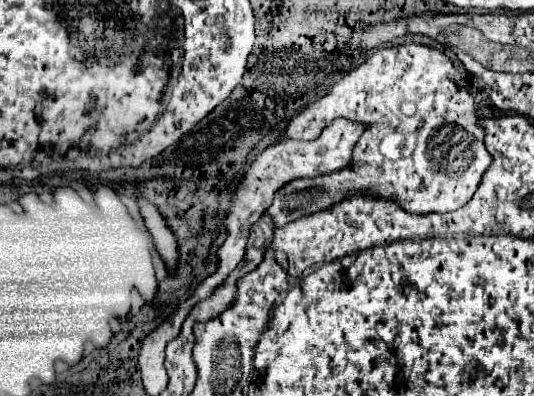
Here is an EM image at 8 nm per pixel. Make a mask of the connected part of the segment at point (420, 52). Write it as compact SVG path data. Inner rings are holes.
M403 44L399 48L383 48L345 74L329 94L297 114L281 132L283 140L315 140L335 118L363 122L365 130L353 148L349 168L319 176L315 178L317 184L311 184L309 178L297 178L281 186L273 196L271 208L265 212L271 224L283 226L305 214L325 210L345 194L365 188L377 196L397 198L411 214L453 212L469 202L483 172L491 164L491 156L485 150L475 100L469 90L457 86L451 78L453 68L453 62L431 46ZM401 102L413 102L417 112L405 116L397 110ZM391 132L417 134L417 146L409 158L387 160L379 152L379 142Z

